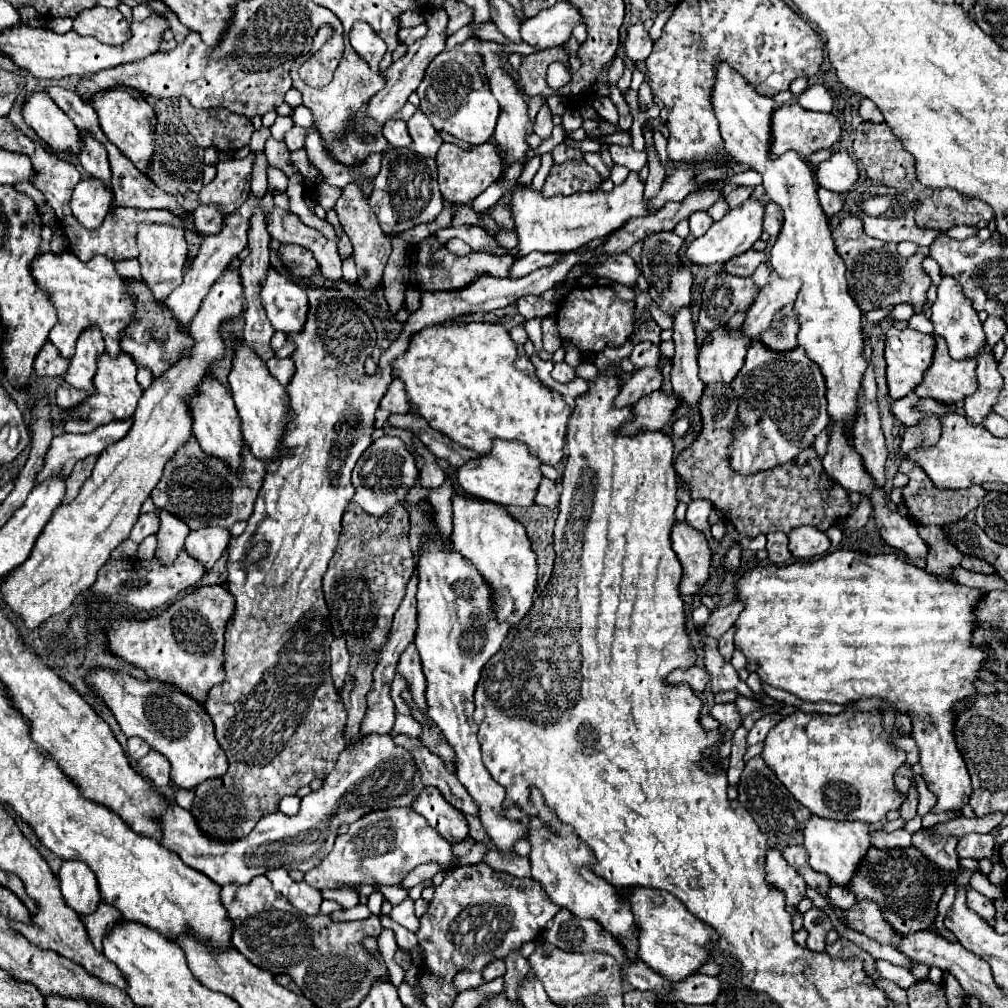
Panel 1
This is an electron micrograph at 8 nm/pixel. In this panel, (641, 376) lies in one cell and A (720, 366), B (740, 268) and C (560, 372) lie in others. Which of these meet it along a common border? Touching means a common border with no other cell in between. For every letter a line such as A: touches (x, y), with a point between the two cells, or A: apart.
A: apart
B: apart
C: apart

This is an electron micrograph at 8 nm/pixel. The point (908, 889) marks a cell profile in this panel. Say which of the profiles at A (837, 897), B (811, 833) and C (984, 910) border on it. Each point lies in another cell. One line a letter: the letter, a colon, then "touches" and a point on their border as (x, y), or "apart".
A: touches (853, 893)
B: touches (857, 866)
C: apart

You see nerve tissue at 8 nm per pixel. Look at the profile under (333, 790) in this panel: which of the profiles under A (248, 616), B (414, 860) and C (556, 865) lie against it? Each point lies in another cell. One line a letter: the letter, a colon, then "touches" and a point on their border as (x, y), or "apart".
A: touches (227, 840)
B: touches (378, 809)
C: apart

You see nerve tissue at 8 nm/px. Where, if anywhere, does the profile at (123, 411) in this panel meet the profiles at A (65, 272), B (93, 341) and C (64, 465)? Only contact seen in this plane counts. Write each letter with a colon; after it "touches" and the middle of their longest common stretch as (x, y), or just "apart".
A: touches (112, 357)
B: touches (95, 373)
C: touches (98, 426)

